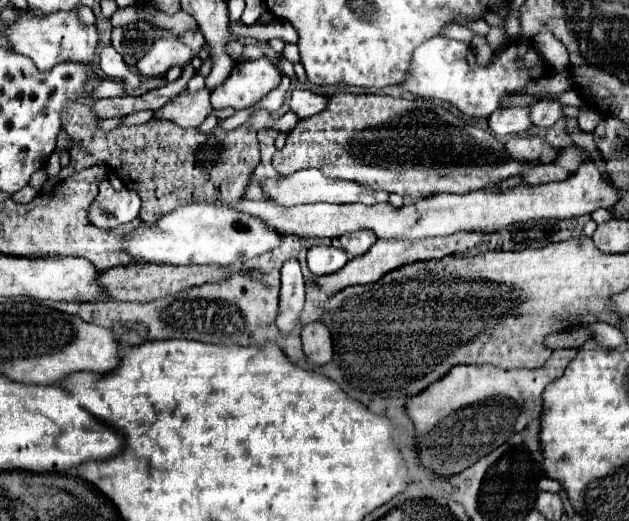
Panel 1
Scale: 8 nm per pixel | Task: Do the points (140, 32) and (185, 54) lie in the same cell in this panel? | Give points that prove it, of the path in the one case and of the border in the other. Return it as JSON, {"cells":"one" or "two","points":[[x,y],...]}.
{"cells":"two","points":[[136,66],[137,61],[139,61],[139,59],[142,59],[149,52],[149,49],[153,46],[154,41],[154,29],[145,20]]}

